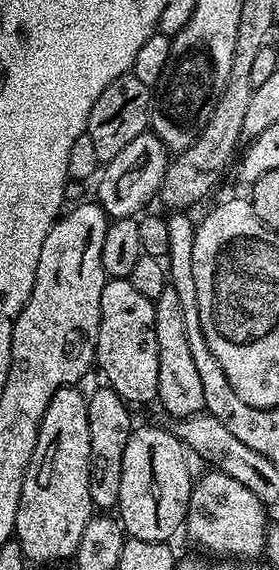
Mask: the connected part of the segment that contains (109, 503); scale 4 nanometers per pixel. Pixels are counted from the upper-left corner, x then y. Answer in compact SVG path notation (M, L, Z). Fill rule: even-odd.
M101 387L89 394L86 402L88 415L88 435L90 436L90 504L102 511L110 511L117 506L120 491L120 471L124 459L124 447L130 438L131 406L123 401L114 389Z

